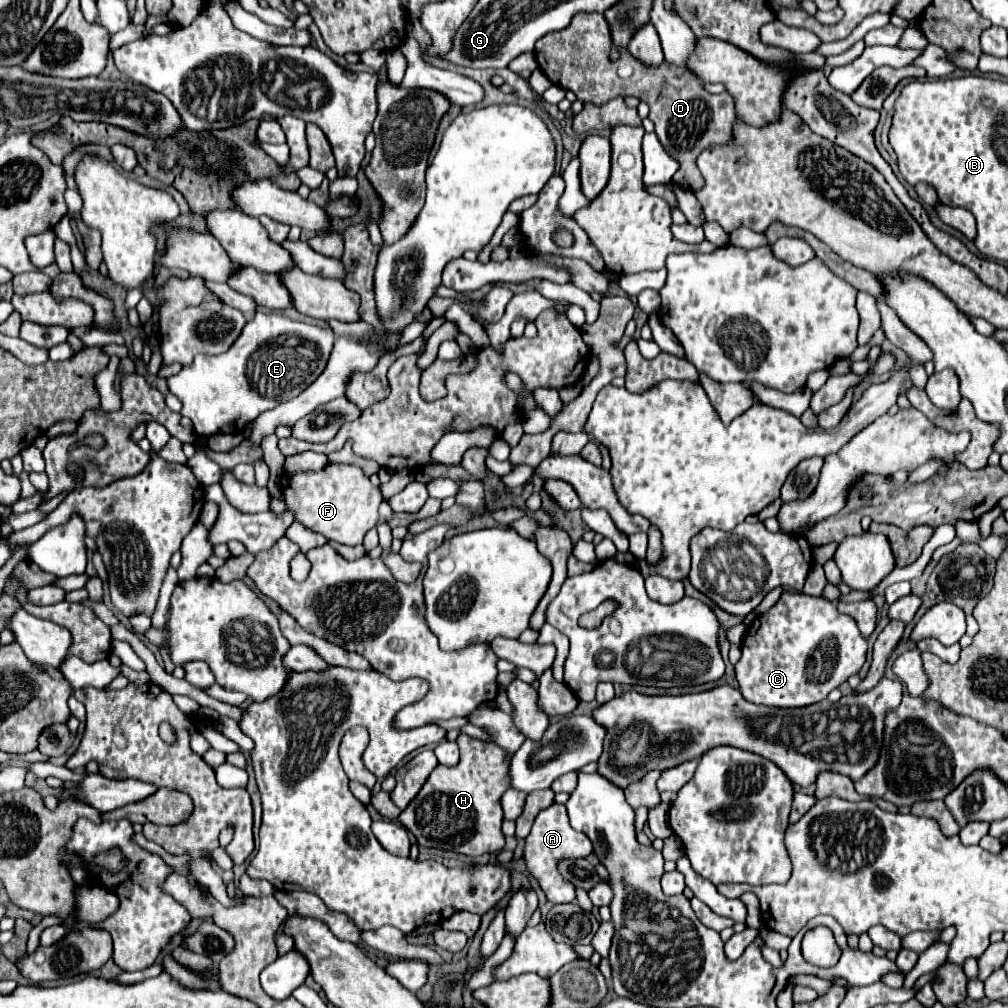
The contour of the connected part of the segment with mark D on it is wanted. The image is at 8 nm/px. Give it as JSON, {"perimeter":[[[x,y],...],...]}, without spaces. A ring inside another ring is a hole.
{"perimeter":[[[577,12],[565,30],[557,30],[541,38],[535,46],[535,58],[545,76],[575,92],[577,100],[593,102],[597,106],[621,96],[635,96],[649,106],[649,118],[655,124],[657,136],[665,150],[681,162],[681,170],[673,180],[687,188],[701,188],[701,174],[695,166],[695,158],[711,144],[725,144],[733,138],[735,100],[733,96],[715,96],[703,88],[703,82],[687,68],[661,62],[661,66],[645,66],[627,48],[619,50],[619,58],[609,60],[609,48],[613,46],[611,30],[603,14]]]}

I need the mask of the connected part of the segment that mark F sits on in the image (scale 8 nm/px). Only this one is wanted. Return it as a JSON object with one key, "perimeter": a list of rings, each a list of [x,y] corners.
{"perimeter":[[[327,464],[317,472],[283,472],[279,476],[279,484],[293,518],[305,528],[323,534],[327,540],[357,546],[363,542],[363,536],[377,526],[379,506],[383,502],[381,488],[373,486],[369,476],[365,476],[357,466]]]}

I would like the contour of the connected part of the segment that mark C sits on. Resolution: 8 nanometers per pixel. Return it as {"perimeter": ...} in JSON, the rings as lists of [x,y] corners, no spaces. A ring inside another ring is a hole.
{"perimeter":[[[785,590],[769,612],[753,620],[743,636],[741,652],[735,676],[745,700],[777,708],[803,708],[825,700],[831,690],[861,670],[867,642],[853,618],[841,614],[827,598]]]}

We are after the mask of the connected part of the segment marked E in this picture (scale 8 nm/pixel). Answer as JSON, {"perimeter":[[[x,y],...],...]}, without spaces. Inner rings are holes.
{"perimeter":[[[257,312],[251,322],[245,324],[241,336],[233,342],[231,350],[217,356],[199,354],[191,366],[183,368],[179,374],[167,378],[167,388],[173,396],[177,396],[183,404],[181,414],[193,422],[197,436],[213,436],[213,434],[241,434],[245,426],[257,418],[261,412],[277,406],[283,400],[289,400],[301,394],[307,386],[311,386],[317,376],[325,370],[331,348],[335,342],[335,334],[331,328],[319,328],[313,324],[293,322],[283,314],[261,314]]]}

